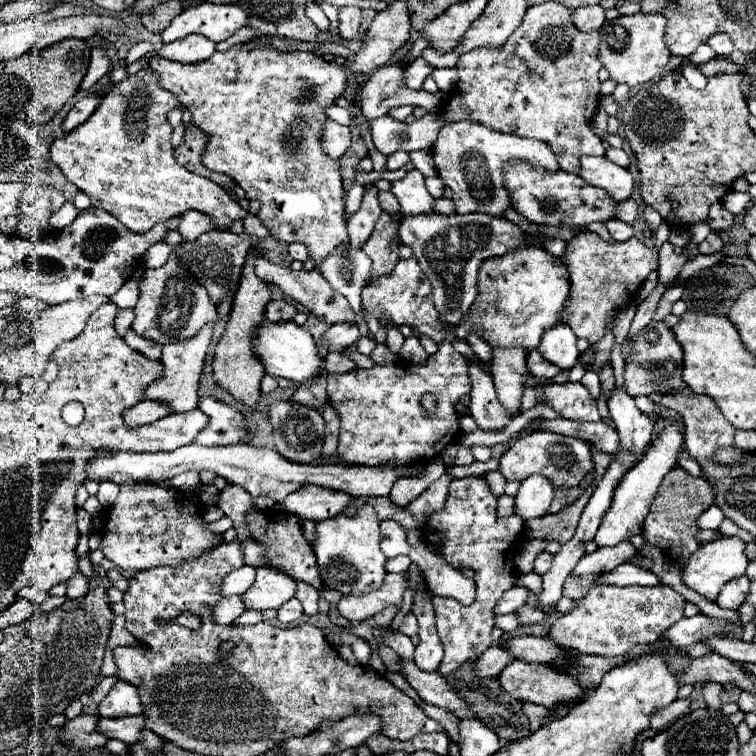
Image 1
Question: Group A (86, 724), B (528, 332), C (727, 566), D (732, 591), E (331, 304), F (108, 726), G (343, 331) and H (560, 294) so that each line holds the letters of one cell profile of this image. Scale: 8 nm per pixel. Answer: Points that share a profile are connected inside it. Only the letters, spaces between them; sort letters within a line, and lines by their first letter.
A
B H
C
D
E
F
G

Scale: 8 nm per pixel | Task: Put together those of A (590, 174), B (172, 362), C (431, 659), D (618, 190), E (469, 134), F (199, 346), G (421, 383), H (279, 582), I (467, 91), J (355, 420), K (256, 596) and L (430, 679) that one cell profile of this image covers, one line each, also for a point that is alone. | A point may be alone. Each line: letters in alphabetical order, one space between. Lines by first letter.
A D
B F
C
E
G J
H K
I
L

